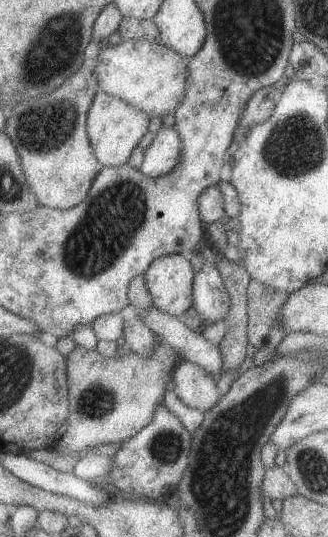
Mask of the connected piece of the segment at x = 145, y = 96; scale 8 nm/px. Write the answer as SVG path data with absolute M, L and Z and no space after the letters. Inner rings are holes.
M129 39L129 41L121 40L117 45L103 44L99 50L99 55L97 55L97 60L90 65L97 81L99 81L98 89L102 89L105 93L129 103L131 107L137 107L137 109L145 111L150 118L162 118L169 113L173 113L185 97L187 69L189 69L187 60L157 40L140 39L137 41L136 39Z

